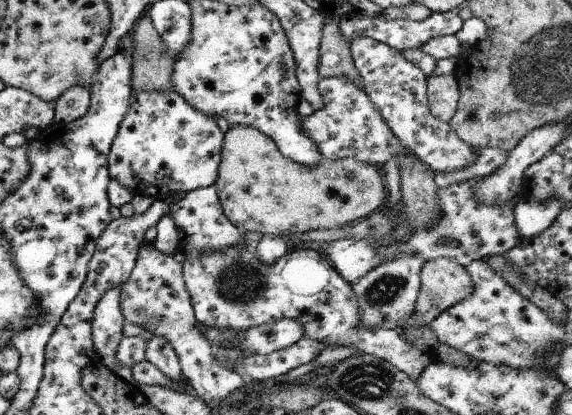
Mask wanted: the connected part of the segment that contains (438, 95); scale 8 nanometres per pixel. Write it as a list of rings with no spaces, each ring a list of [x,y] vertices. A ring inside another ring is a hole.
[[[455,74],[427,77],[426,86],[431,115],[443,123],[448,123],[455,115],[460,96]]]

